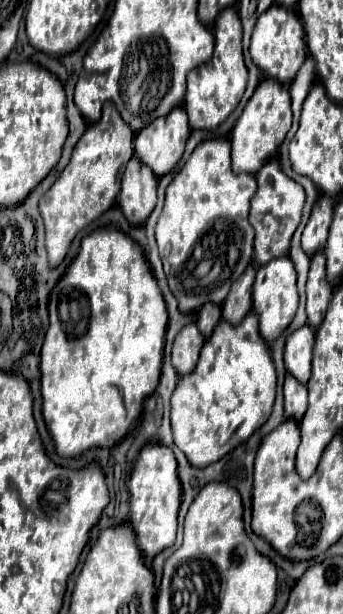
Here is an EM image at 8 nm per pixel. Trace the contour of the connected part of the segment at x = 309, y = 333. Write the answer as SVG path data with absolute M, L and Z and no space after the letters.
M303 325L295 333L291 333L285 343L285 367L303 385L311 377L313 343L315 343L315 333L307 325Z

